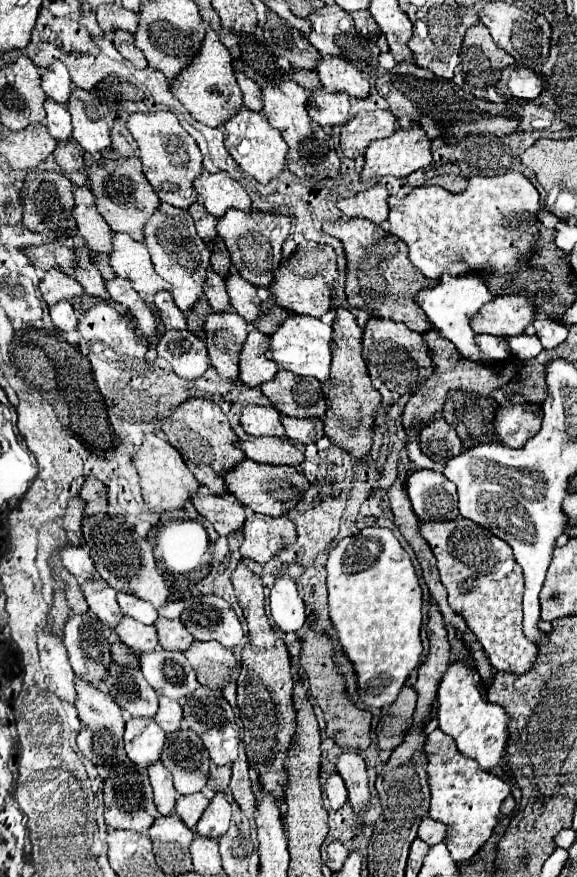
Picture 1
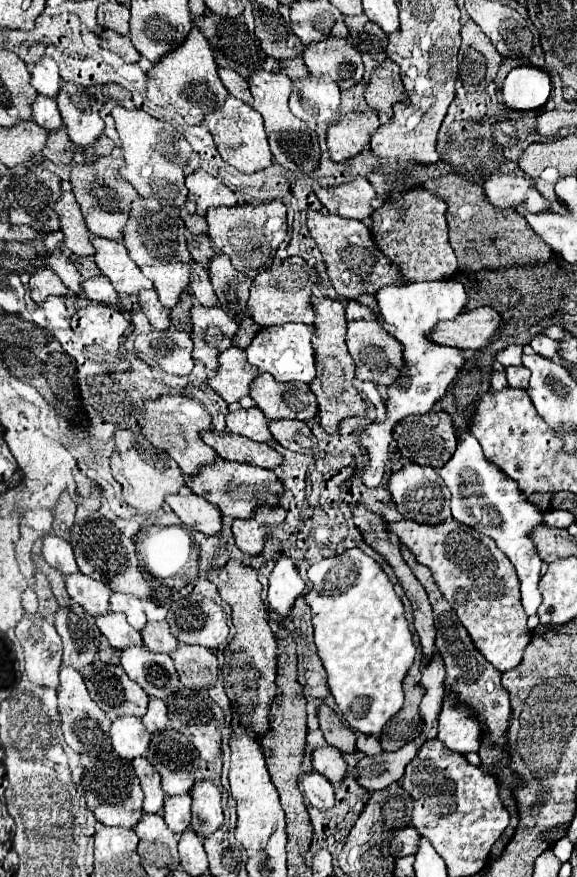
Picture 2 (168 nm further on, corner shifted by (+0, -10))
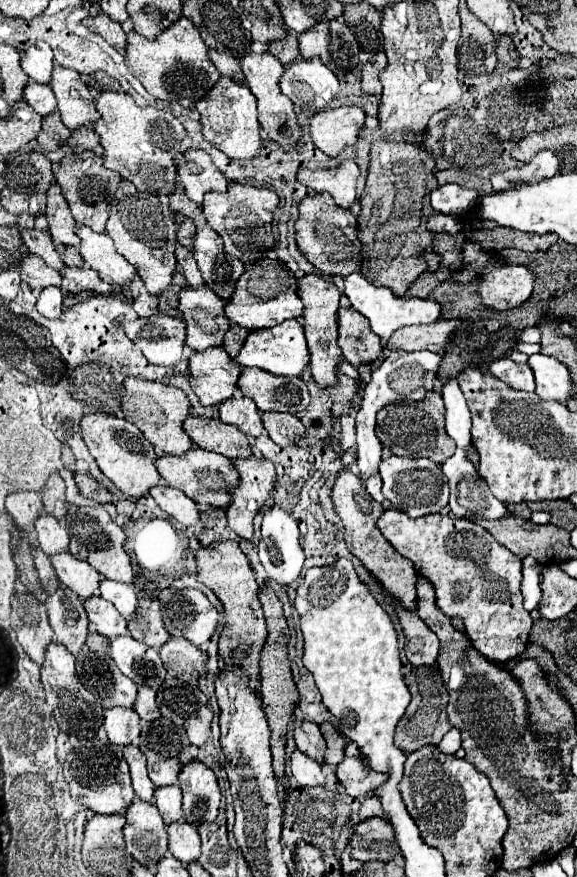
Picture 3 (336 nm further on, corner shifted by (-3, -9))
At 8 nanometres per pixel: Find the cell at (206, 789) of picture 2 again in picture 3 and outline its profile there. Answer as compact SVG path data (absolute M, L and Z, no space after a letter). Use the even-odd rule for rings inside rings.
M190 761L180 773L180 787L184 795L182 807L190 825L216 821L222 795L216 775L210 767L200 761Z

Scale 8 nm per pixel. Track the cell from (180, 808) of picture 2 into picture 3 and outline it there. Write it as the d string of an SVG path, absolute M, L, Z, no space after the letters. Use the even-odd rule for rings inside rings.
M178 785L156 787L154 801L156 801L156 807L158 807L166 825L182 819L182 815L184 815L184 811L182 811L182 791L180 791Z

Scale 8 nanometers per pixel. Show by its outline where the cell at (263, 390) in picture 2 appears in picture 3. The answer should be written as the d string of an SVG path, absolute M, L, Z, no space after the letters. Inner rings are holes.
M244 367L238 389L244 397L250 397L262 413L282 411L296 415L310 405L308 387L300 377L278 377Z

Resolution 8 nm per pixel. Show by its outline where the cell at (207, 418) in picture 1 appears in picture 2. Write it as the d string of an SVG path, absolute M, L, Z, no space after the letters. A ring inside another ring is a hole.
M159 396L155 400L143 400L143 414L137 420L141 426L141 434L159 450L167 452L181 468L181 472L185 476L195 474L199 470L201 464L209 464L217 458L217 454L205 446L205 442L199 438L201 430L209 430L211 426L211 416L205 410L205 406L195 400L195 398L187 398L187 396Z

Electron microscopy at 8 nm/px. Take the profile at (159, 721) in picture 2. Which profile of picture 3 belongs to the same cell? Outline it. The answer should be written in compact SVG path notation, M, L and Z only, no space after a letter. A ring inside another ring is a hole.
M140 687L138 689L138 699L134 705L134 711L144 719L144 721L154 721L160 717L160 709L156 703L156 691L150 687Z

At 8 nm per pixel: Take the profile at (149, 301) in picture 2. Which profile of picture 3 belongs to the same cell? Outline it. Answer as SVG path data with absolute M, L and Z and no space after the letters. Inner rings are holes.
M134 277L132 285L130 285L130 291L132 291L132 307L134 311L140 315L140 317L154 317L154 315L160 315L158 311L158 297L150 295L144 287L144 281L140 277Z

